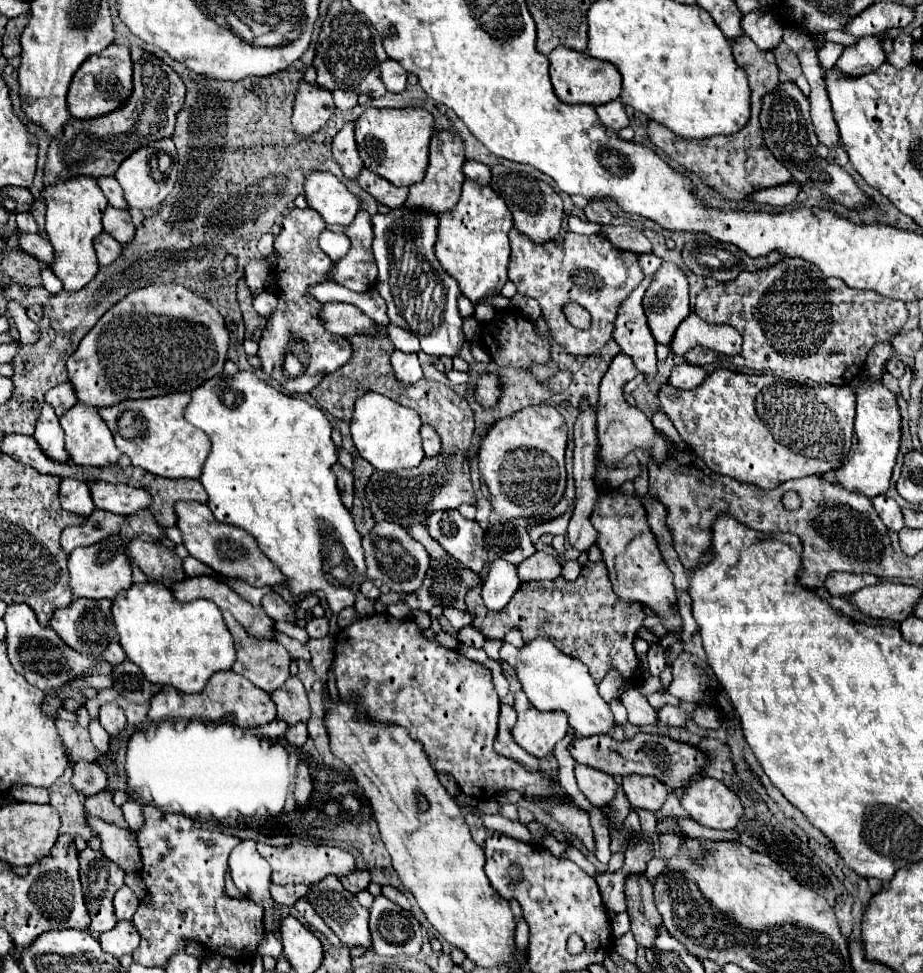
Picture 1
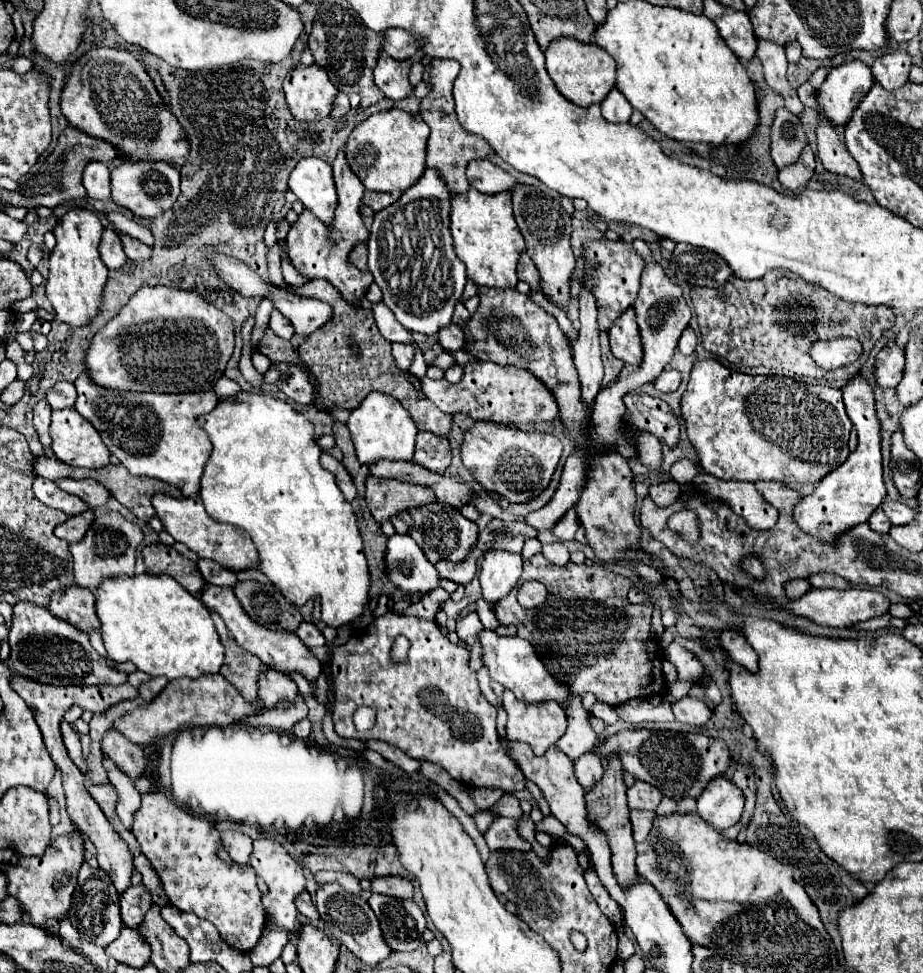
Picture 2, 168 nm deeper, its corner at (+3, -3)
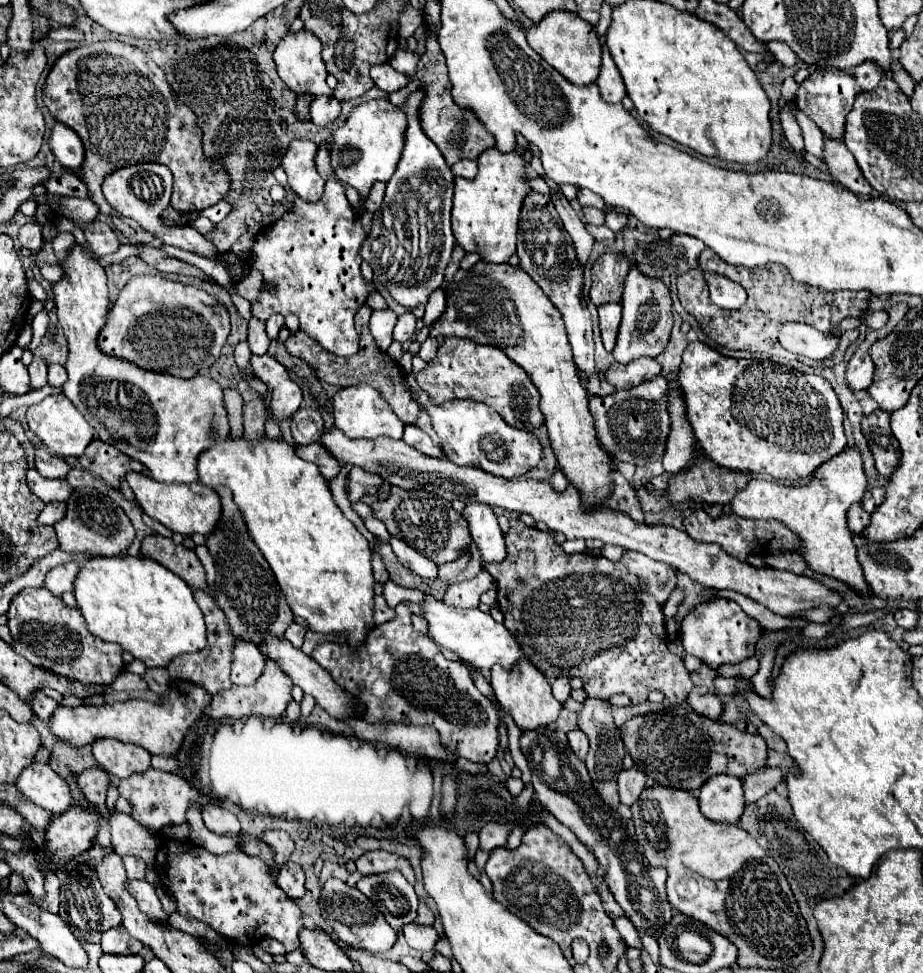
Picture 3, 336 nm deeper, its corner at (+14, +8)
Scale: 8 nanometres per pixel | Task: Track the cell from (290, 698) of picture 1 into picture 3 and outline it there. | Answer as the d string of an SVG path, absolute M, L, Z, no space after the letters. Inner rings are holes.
M238 640L232 648L232 684L250 686L264 670L264 654L252 642Z

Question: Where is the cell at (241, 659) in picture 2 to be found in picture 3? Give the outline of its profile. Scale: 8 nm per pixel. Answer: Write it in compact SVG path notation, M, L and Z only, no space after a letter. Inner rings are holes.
M194 590L194 600L200 606L200 610L204 612L206 618L206 626L208 626L208 642L206 648L198 654L184 654L184 656L176 656L176 660L172 660L172 664L166 666L170 678L178 678L178 680L188 680L192 684L200 684L206 692L210 692L210 696L232 688L230 682L230 666L232 666L232 646L236 642L236 638L230 632L228 620L224 616L224 612L216 606L216 600L212 598L210 592L202 592L202 590Z

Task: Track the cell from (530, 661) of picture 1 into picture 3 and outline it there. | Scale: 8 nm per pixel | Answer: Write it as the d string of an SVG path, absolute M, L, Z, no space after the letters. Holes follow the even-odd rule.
M424 594L422 600L422 614L428 624L428 636L444 646L456 652L462 660L470 662L478 670L492 668L492 664L502 664L504 668L514 666L522 658L522 650L516 644L514 636L504 628L504 624L498 624L490 614L480 612L478 608L454 608L444 604L440 598L434 598L430 594Z

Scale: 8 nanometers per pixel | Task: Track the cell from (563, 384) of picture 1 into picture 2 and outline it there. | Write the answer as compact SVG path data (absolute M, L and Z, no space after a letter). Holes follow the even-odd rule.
M475 361L465 367L465 375L459 383L449 383L445 379L421 381L423 393L441 409L451 415L463 413L475 421L493 421L501 425L513 423L541 423L553 421L559 415L559 407L551 391L545 389L545 383L539 383L535 375L527 369L513 365L498 365L491 361Z

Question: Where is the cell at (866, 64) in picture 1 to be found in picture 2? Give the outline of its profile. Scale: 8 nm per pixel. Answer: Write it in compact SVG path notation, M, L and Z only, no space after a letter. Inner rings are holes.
M843 61L839 67L833 67L825 83L817 91L817 103L823 115L837 127L845 125L859 101L873 85L871 69L859 61Z

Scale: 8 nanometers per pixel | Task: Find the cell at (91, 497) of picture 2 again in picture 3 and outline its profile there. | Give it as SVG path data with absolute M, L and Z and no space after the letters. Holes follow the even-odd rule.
M36 448L36 456L34 456L34 464L36 470L44 476L44 478L66 478L70 466L64 462L64 458L50 454L44 448Z

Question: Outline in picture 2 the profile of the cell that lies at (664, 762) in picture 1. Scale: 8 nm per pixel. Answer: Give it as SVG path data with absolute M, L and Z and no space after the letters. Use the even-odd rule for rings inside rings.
M623 729L605 741L595 745L597 757L607 765L607 755L611 751L619 751L619 759L623 759L623 771L633 775L639 781L651 783L657 787L665 797L671 799L685 799L693 797L697 799L707 785L709 779L723 775L729 761L727 745L721 739L705 737L699 733L675 733L675 731L649 731L649 729Z

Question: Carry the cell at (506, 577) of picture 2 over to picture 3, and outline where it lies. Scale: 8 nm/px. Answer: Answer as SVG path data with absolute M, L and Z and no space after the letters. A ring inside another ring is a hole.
M466 504L462 516L468 522L472 540L482 552L484 562L500 562L506 556L504 534L498 526L498 520L486 504Z

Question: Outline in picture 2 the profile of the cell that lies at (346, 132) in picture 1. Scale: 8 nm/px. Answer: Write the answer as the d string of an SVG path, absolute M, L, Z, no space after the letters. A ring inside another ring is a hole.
M339 149L337 159L333 161L333 179L335 179L335 187L337 187L337 195L339 195L339 205L335 209L335 219L333 219L333 231L327 231L327 227L317 217L313 217L311 211L305 209L299 215L299 221L295 225L291 225L291 229L287 233L289 259L291 259L291 265L303 277L327 279L333 287L337 287L341 291L341 295L349 303L357 303L365 295L367 287L373 283L373 277L369 271L359 271L347 263L349 251L359 241L369 239L369 231L365 229L361 215L359 215L359 205L361 205L365 187L359 183L359 177L351 171L351 167L347 167L347 157L345 157L343 149Z

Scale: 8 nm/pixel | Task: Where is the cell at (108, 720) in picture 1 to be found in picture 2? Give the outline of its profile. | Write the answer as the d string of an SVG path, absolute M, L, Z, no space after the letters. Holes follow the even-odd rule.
M107 729L107 733L101 739L101 749L105 755L109 755L121 771L125 771L131 779L137 779L145 769L143 749L131 741L127 741L119 731Z

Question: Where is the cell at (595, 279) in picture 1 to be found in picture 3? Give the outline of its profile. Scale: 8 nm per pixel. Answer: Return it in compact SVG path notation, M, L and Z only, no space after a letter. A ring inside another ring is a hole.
M606 252L592 266L592 286L590 300L600 306L604 302L620 302L624 290L624 278L630 266L620 254Z

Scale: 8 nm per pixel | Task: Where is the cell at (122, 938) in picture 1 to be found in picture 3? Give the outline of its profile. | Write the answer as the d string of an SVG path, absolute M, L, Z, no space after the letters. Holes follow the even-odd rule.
M112 928L102 934L102 950L106 954L140 954L144 944L128 934L128 930Z

